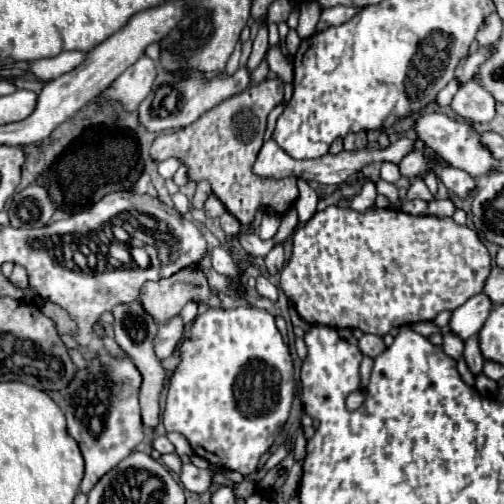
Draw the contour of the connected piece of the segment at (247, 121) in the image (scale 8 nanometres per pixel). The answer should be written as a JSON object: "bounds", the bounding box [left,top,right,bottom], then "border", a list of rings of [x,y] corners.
{"bounds":[150,78,298,226],"border":[[[268,78],[246,92],[236,94],[226,102],[220,102],[218,106],[202,114],[198,122],[178,132],[160,134],[150,148],[150,156],[156,162],[180,158],[180,162],[188,164],[190,178],[196,182],[208,180],[214,196],[224,204],[224,208],[232,216],[236,216],[236,220],[242,226],[250,226],[258,210],[284,216],[298,200],[296,180],[294,178],[266,180],[250,172],[250,166],[254,164],[254,158],[258,156],[258,150],[264,142],[262,138],[266,130],[266,118],[270,110],[282,102],[282,98],[284,98],[282,80]]]}

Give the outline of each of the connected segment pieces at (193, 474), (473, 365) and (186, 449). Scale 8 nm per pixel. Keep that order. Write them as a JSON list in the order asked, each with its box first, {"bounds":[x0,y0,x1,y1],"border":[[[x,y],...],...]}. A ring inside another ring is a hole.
[{"bounds":[180,464,218,492],"border":[[[182,464],[182,474],[180,474],[180,482],[184,484],[186,490],[190,492],[206,492],[212,486],[212,474],[218,472],[218,468],[208,468],[208,470],[200,470],[194,464]]]},{"bounds":[464,336,484,376],"border":[[[472,336],[466,340],[466,346],[464,346],[464,360],[470,368],[470,372],[474,376],[482,374],[482,366],[484,366],[484,358],[482,358],[482,352],[478,348],[478,336]]]},{"bounds":[166,432,192,456],"border":[[[170,432],[170,434],[166,434],[166,436],[168,436],[168,440],[174,444],[174,448],[176,448],[176,454],[178,454],[178,456],[184,456],[184,454],[192,454],[192,448],[190,448],[188,440],[186,440],[182,434]]]}]

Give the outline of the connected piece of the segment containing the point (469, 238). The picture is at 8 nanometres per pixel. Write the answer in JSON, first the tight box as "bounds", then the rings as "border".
{"bounds":[280,206,490,336],"border":[[[328,206],[294,232],[290,260],[280,270],[280,286],[308,324],[324,324],[336,330],[360,328],[364,334],[384,336],[396,326],[434,320],[444,310],[456,310],[468,298],[482,292],[488,274],[490,254],[484,242],[472,228],[458,226],[452,218],[412,216],[376,206],[360,214]]]}

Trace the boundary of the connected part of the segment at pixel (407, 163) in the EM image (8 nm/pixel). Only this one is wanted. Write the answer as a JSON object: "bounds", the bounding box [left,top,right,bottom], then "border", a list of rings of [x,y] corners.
{"bounds":[398,150,436,178],"border":[[[414,150],[414,152],[410,152],[408,156],[404,156],[398,166],[400,166],[400,174],[402,174],[404,178],[416,178],[416,176],[420,176],[422,172],[434,168],[434,166],[436,166],[436,160],[430,158],[426,152]]]}

